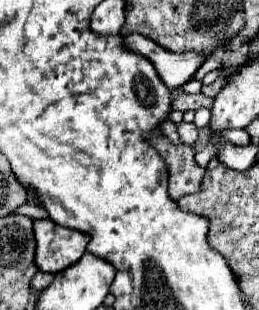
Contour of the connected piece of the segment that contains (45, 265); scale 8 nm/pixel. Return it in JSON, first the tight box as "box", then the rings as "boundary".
{"box":[34,219,88,273],"boundary":[[[50,219],[34,221],[36,267],[44,273],[58,273],[76,263],[88,245],[88,237],[80,231],[54,225]]]}

